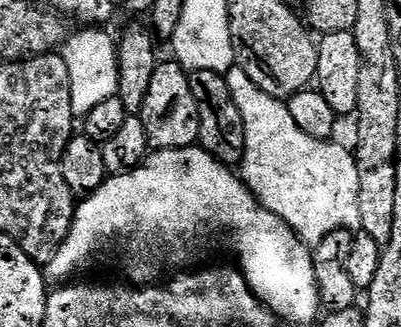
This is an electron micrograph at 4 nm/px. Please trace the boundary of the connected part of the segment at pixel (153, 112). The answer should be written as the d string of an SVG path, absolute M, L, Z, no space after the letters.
M175 60L158 63L139 115L147 132L150 149L154 151L188 148L198 141L198 106L192 97L189 75Z

